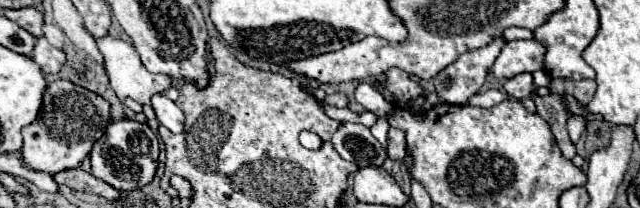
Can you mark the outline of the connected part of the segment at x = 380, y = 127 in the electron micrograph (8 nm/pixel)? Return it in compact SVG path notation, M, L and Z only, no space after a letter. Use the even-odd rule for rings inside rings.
M378 119L378 121L376 121L376 125L370 129L370 131L372 131L372 135L382 143L384 151L388 149L388 147L386 147L386 133L388 133L388 127L390 127L390 125L388 125L388 121L386 121L386 119Z

